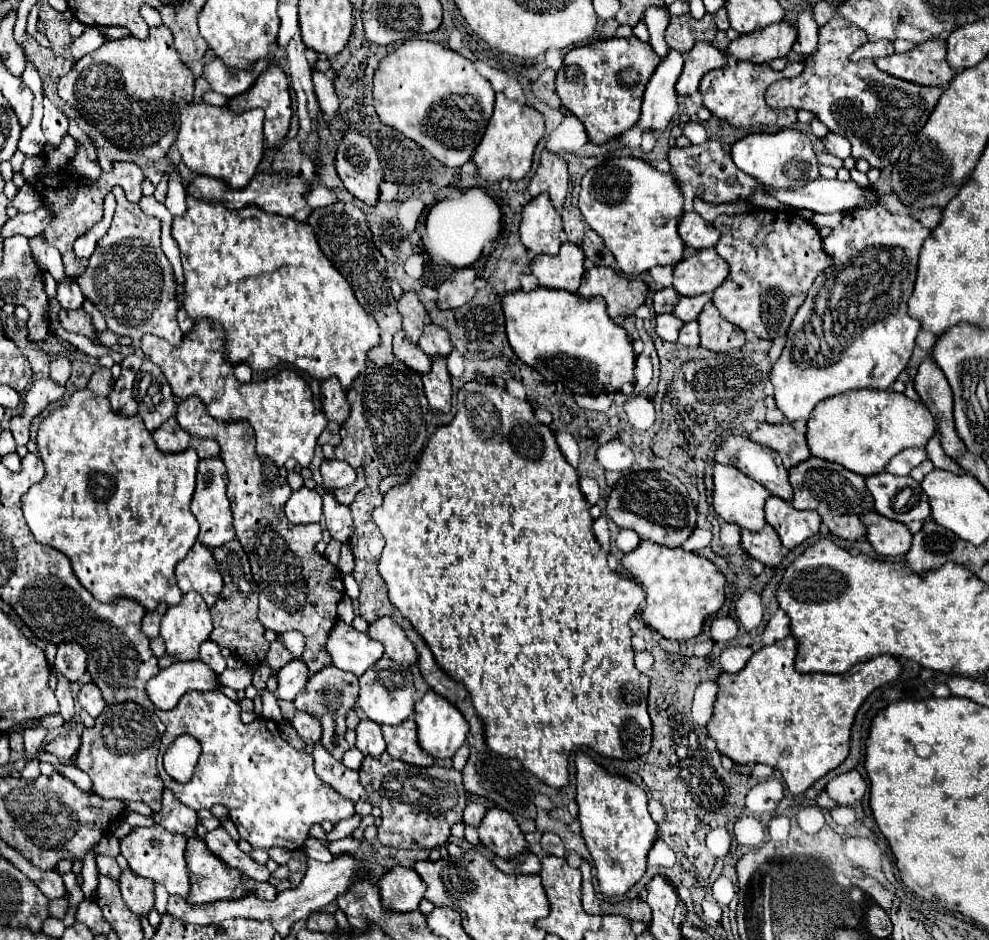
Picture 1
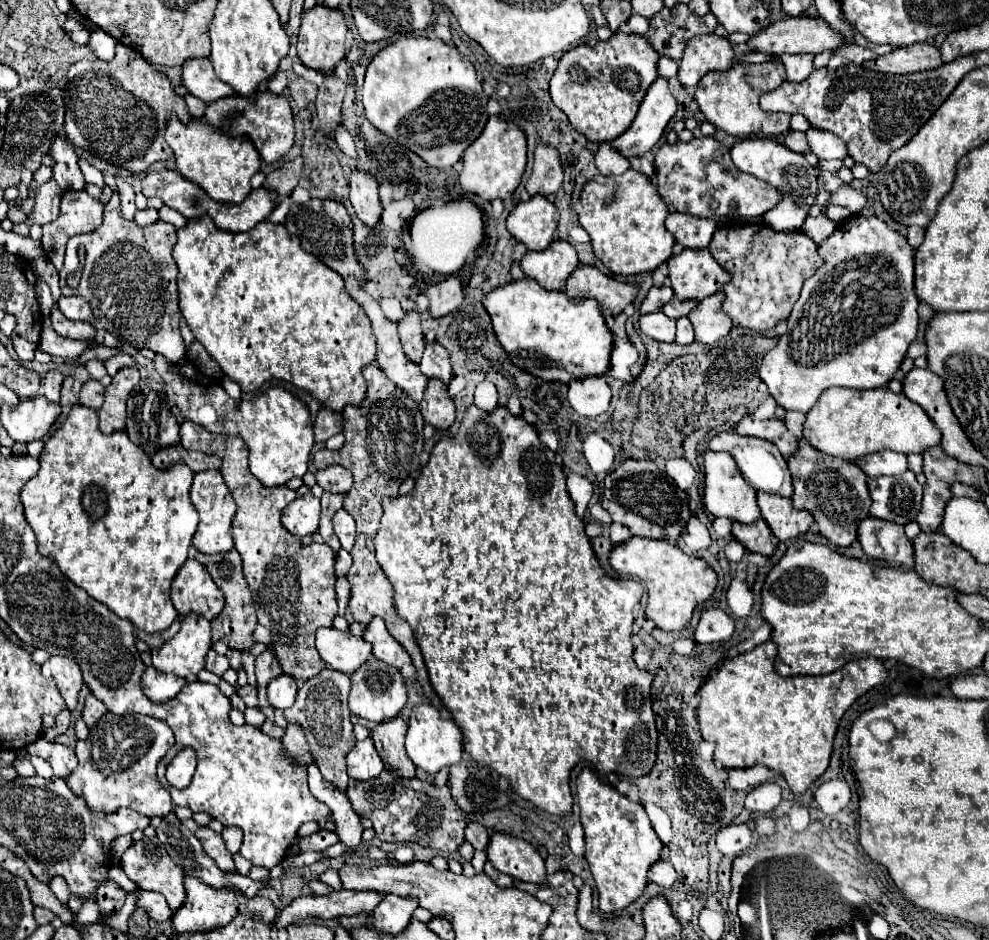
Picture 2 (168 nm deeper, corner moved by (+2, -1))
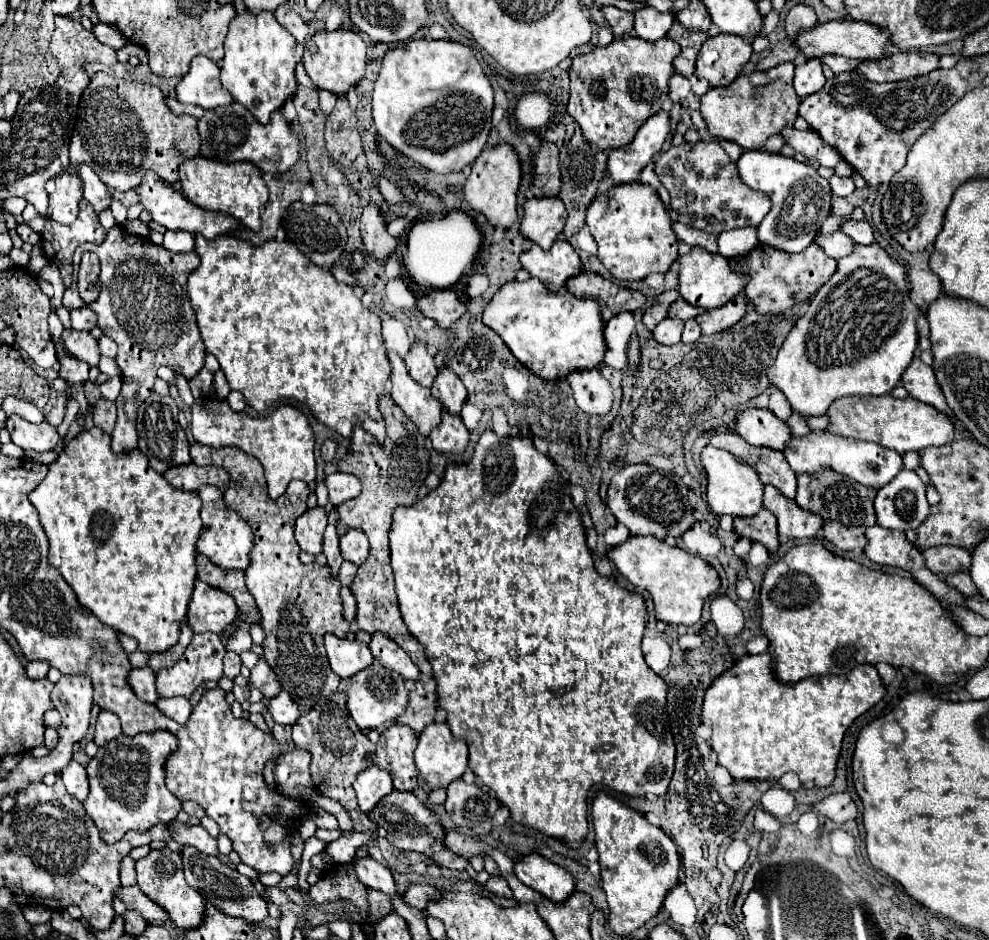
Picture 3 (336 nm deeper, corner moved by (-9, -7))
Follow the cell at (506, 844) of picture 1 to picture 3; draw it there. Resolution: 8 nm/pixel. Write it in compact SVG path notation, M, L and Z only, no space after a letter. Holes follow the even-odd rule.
M540 854L522 856L514 864L518 880L554 902L566 900L574 892L574 878L560 866L552 864Z

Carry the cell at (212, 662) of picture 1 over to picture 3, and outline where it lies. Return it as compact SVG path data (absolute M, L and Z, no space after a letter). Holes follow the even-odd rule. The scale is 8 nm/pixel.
M226 652L226 656L224 656L224 676L234 680L240 674L240 668L242 668L240 656L234 654L234 652Z

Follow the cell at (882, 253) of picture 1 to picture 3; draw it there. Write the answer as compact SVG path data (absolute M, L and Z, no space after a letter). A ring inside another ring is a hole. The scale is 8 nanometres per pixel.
M878 242L854 244L854 250L838 260L836 274L816 292L810 308L786 336L778 356L768 370L768 380L786 394L800 416L824 416L832 400L842 396L882 396L898 386L904 368L918 348L916 318L922 312L910 300L906 288L906 266L894 260Z

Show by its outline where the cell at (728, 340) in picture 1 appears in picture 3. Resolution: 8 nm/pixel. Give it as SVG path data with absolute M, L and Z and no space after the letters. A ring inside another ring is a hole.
M740 292L738 296L734 296L728 304L716 308L716 310L706 310L702 312L696 322L702 328L702 334L718 334L724 332L728 328L732 328L736 322L740 322L746 314L746 296L744 292Z

